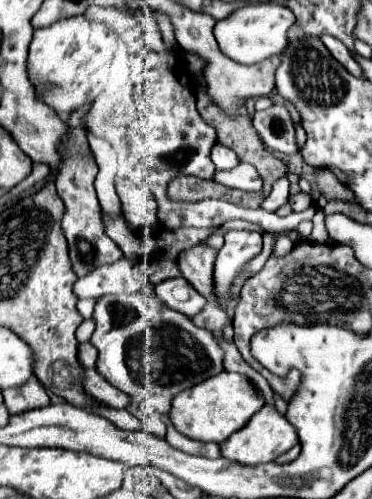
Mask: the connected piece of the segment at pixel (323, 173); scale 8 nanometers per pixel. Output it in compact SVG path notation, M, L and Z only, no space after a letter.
M319 170L317 172L319 178L317 178L317 184L321 188L321 192L327 196L327 200L349 200L353 202L353 194L347 186L343 186L333 172L329 170Z

